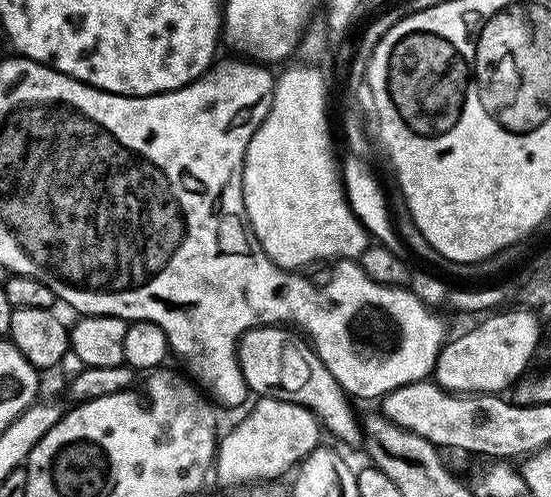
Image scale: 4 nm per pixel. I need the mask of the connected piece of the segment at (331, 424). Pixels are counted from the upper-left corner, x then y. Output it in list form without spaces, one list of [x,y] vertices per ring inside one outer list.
[[[283,325],[256,326],[240,337],[236,355],[242,368],[242,376],[253,395],[284,398],[287,402],[304,406],[311,414],[316,415],[327,433],[329,430],[334,437],[341,438],[344,442],[361,441],[362,426],[358,421],[358,414],[356,418],[352,411],[353,399],[345,394],[338,380],[330,376],[326,364],[299,333]]]

